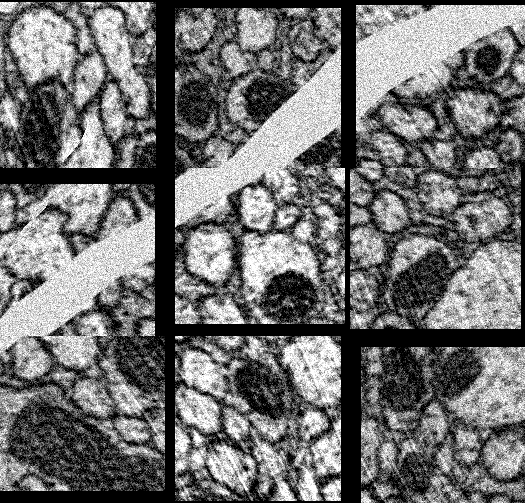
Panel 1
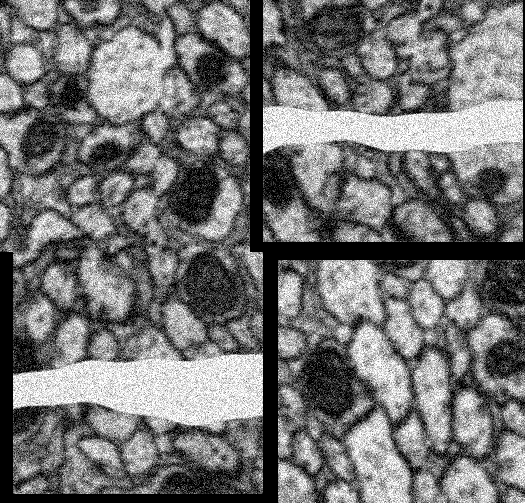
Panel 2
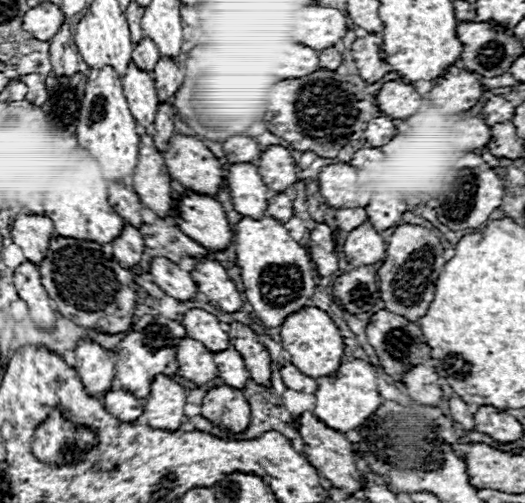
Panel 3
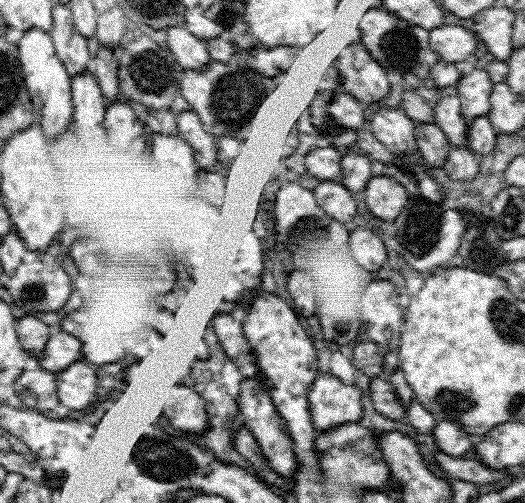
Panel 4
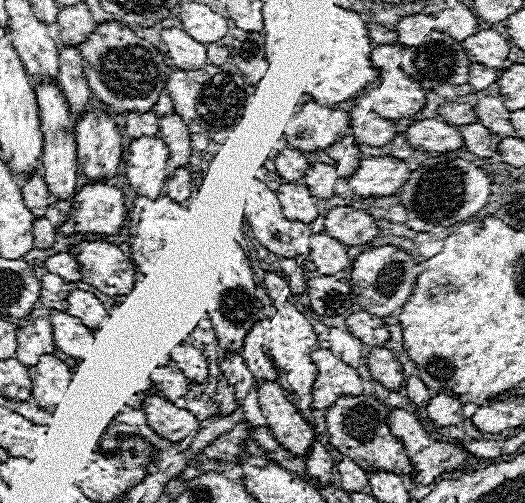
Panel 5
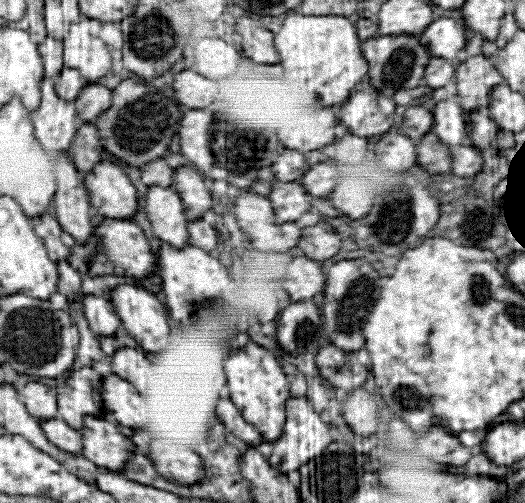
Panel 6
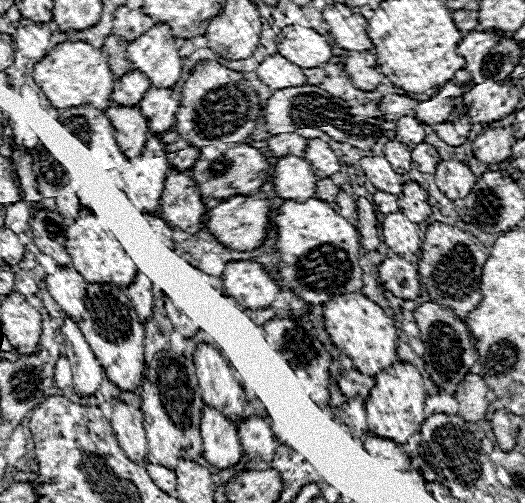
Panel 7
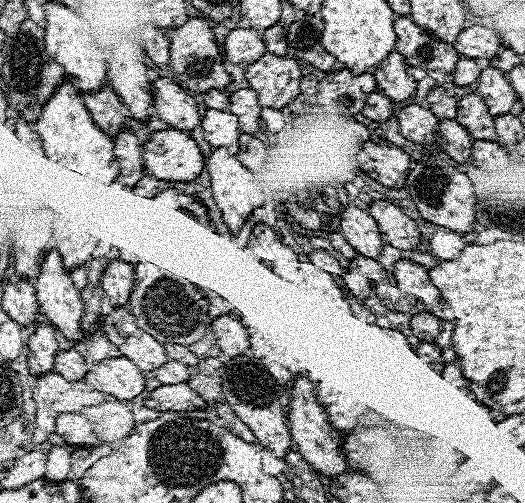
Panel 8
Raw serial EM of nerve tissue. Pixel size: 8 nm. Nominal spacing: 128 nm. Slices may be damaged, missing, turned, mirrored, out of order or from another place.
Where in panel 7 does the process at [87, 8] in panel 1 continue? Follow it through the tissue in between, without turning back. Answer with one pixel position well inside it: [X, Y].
[132, 23]

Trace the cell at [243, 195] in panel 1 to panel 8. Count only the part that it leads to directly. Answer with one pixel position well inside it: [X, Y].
[221, 127]

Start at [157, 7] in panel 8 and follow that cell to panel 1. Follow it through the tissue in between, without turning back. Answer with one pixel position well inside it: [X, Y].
[134, 88]

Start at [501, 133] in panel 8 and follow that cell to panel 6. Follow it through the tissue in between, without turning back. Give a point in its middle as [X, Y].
[482, 131]

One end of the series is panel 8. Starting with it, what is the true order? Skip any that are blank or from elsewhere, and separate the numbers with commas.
8, 2, 4, 5, 6, 3, 7, 1

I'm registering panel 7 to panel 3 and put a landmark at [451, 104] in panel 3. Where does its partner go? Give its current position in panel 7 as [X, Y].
[475, 113]

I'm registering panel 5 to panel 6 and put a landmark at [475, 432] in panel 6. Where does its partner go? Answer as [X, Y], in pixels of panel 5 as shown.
[483, 403]

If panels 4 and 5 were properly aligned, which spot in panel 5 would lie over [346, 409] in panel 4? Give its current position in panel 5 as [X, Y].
[342, 378]

